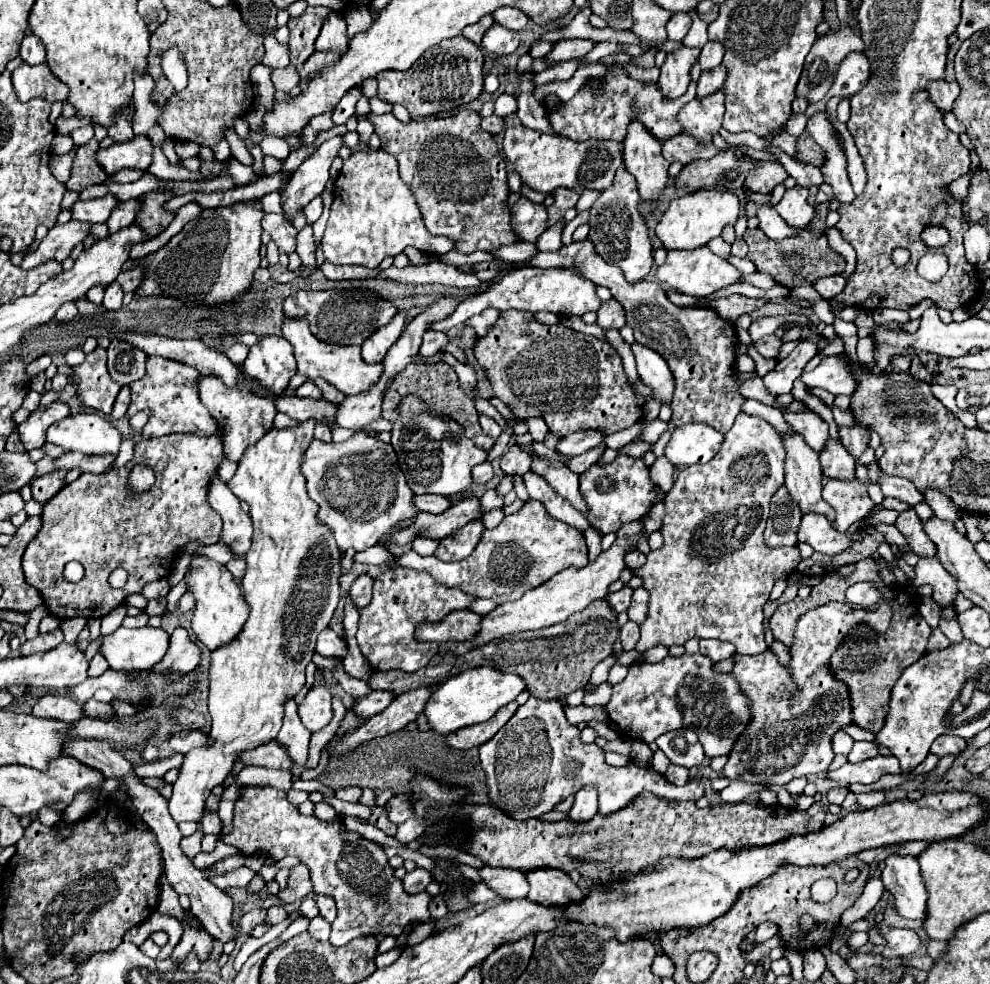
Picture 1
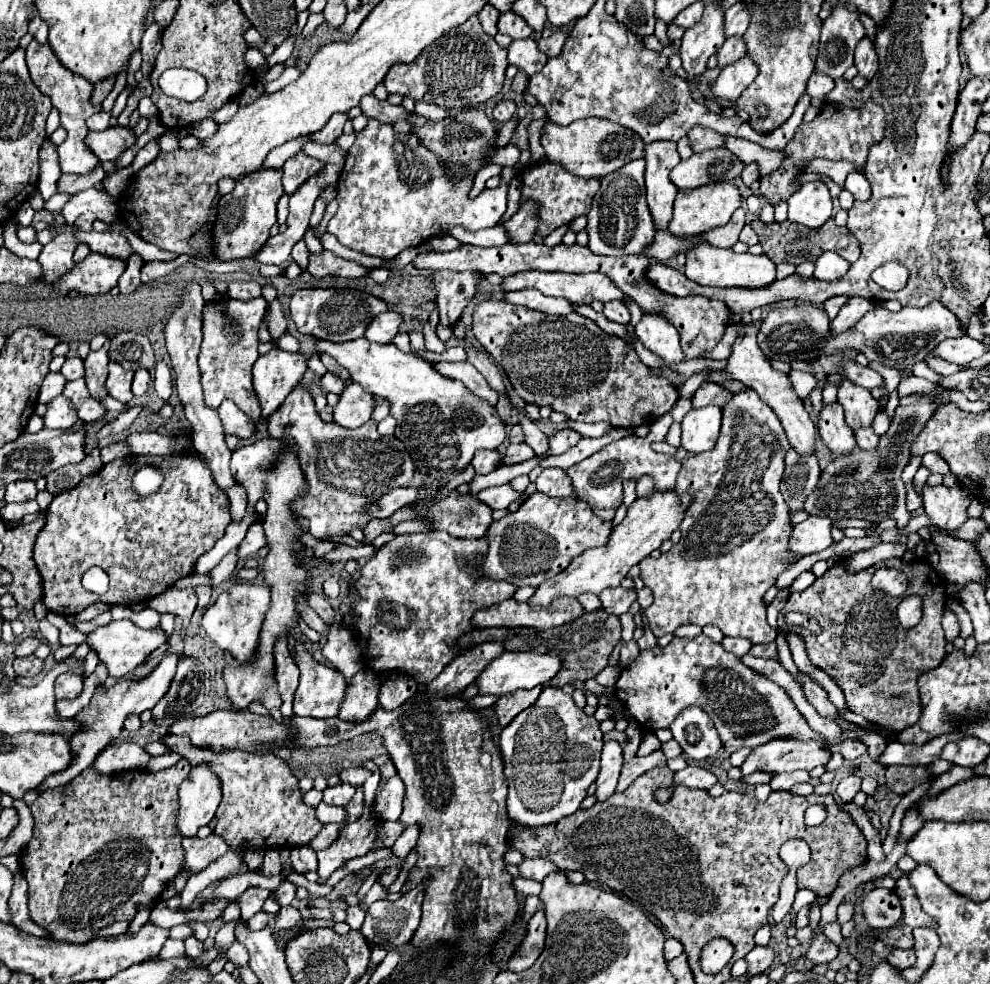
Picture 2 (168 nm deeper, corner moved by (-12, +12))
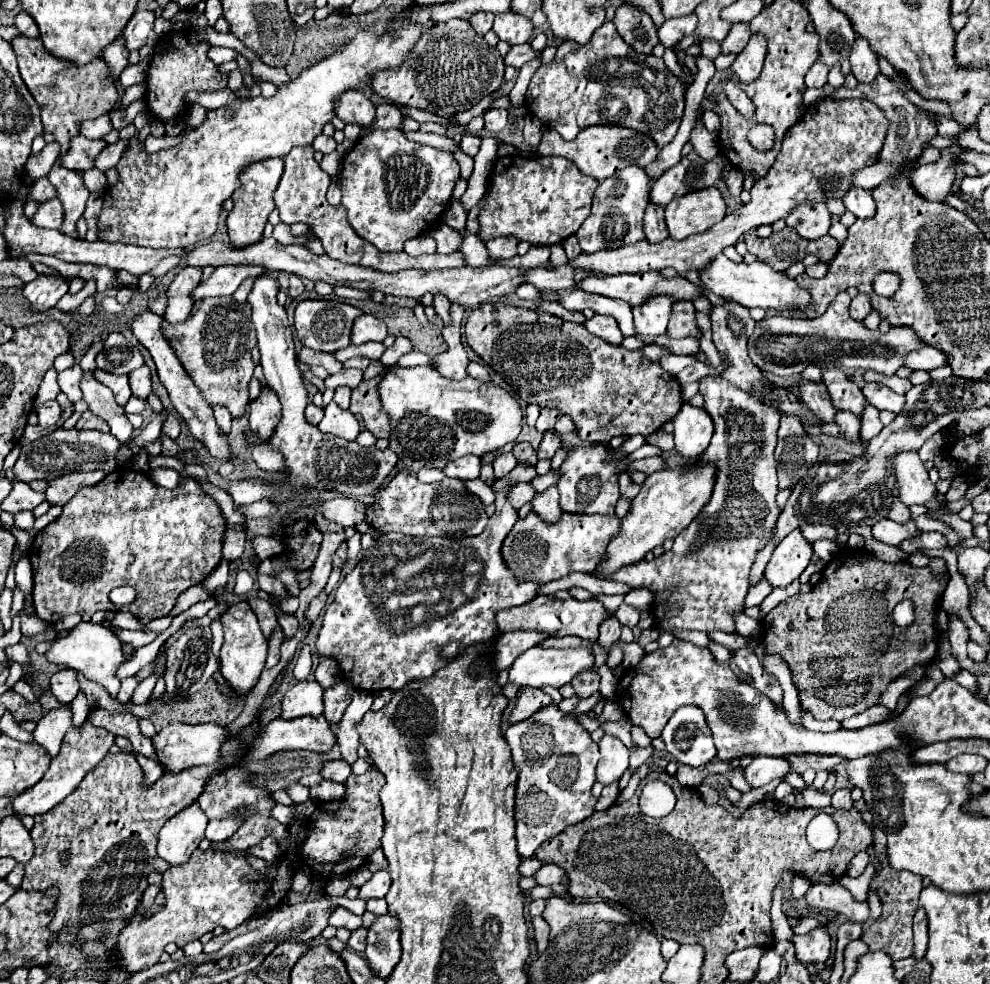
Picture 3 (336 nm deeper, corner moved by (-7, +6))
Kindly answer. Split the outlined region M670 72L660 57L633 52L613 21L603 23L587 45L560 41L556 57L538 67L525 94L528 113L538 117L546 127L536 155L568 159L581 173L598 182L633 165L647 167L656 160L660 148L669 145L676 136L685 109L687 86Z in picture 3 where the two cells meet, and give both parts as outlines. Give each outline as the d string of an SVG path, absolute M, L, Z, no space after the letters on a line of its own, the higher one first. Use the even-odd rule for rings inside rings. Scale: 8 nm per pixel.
M606 21L593 33L587 45L560 41L554 60L541 64L533 73L526 90L525 105L528 113L534 114L545 127L556 130L566 140L574 139L582 129L590 126L617 125L647 133L662 148L676 136L685 109L687 86L670 72L660 57L633 52L632 47L620 37L614 22Z
M598 124L582 129L578 136L571 140L563 139L556 130L546 127L542 134L542 140L537 145L536 155L568 159L576 165L581 173L601 182L614 173L633 165L640 168L647 167L649 163L656 160L659 151L660 148L656 141L647 133L639 133L634 129L617 125Z

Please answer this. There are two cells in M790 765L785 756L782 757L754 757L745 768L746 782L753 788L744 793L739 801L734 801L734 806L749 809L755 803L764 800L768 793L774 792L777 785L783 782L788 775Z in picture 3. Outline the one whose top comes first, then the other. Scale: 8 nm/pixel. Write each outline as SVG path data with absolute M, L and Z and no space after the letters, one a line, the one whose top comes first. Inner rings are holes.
M758 756L745 768L745 779L752 788L760 788L774 779L788 775L789 769L785 756Z
M784 776L774 779L766 785L762 785L760 788L753 788L748 793L744 793L739 801L734 801L734 806L741 809L749 809L752 805L755 805L755 803L759 803L761 800L764 800L766 794L774 792L777 785L783 782L783 779Z

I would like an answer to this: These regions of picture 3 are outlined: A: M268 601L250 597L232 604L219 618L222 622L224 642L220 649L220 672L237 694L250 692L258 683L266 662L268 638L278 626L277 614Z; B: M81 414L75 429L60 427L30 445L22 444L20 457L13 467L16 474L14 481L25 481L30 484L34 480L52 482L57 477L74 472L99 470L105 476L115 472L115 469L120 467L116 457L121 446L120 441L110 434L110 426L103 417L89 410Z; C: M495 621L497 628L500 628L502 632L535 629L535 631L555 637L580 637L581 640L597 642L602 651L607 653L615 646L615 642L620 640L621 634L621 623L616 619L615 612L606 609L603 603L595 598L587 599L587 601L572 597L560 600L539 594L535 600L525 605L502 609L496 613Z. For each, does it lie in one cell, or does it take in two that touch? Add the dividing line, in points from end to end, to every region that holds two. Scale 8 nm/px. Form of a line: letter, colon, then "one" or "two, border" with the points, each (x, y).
A: two, border (245, 599), (257, 618), (261, 633), (267, 639)
B: two, border (75, 428), (80, 430), (94, 429), (109, 433)
C: two, border (614, 616), (607, 619), (599, 627), (597, 641)

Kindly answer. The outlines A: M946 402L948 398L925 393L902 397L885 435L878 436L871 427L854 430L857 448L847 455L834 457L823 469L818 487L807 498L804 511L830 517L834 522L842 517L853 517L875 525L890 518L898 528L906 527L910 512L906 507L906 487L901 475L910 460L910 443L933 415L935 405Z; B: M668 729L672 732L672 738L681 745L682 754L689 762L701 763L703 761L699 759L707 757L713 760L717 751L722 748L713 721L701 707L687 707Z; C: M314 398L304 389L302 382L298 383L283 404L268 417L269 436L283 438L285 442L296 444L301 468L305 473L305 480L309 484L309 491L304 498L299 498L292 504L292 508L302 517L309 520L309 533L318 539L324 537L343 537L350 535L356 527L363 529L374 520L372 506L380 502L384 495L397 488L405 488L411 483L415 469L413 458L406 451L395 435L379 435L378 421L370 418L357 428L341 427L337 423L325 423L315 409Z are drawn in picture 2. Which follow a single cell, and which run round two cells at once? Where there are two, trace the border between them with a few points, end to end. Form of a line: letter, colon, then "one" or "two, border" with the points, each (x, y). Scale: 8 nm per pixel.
A: two, border (880, 436), (875, 450), (870, 452), (857, 448)
B: one
C: one

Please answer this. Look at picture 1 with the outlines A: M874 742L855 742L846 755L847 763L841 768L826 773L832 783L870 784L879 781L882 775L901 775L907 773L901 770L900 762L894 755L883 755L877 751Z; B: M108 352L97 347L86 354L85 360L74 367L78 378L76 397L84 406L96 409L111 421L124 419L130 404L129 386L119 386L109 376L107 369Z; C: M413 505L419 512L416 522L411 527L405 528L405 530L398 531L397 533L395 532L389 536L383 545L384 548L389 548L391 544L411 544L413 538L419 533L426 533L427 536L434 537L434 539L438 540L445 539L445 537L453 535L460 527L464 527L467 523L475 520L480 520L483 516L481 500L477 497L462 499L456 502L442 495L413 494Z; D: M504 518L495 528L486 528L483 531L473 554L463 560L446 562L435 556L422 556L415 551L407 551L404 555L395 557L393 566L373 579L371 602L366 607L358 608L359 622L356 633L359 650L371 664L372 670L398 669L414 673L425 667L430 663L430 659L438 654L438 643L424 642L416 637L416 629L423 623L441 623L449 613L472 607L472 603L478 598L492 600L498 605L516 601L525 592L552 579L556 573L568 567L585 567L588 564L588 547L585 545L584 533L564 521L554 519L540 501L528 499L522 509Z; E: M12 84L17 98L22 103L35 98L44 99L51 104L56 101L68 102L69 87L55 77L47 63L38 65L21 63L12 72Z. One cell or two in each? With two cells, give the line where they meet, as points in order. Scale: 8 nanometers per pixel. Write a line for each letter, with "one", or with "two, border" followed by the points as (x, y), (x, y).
A: two, border (878, 753), (862, 761), (847, 762)
B: two, border (121, 386), (115, 397), (109, 417)
C: two, border (453, 501), (442, 512), (434, 513), (424, 510), (419, 512)
D: two, border (393, 565), (424, 570), (438, 583), (455, 586), (473, 594), (477, 598)
E: one

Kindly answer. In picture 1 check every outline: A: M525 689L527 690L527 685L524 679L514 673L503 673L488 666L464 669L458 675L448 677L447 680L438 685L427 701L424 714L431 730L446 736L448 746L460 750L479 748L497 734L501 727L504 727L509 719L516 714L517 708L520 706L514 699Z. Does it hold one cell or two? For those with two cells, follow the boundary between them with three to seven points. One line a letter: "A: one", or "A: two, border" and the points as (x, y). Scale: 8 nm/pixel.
A: two, border (513, 700), (501, 706), (486, 720), (462, 726), (446, 736)

